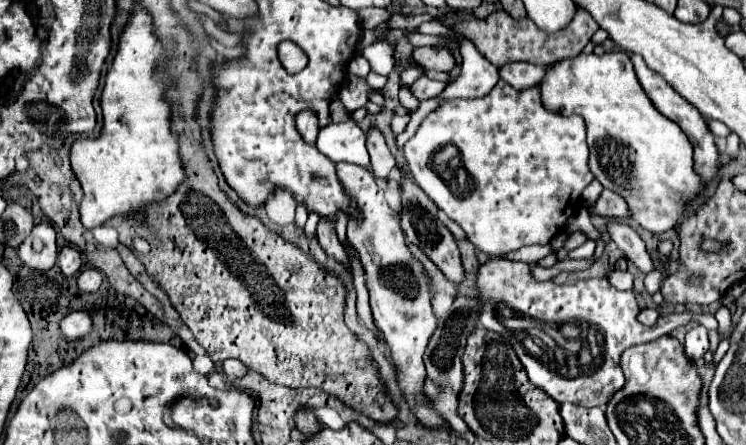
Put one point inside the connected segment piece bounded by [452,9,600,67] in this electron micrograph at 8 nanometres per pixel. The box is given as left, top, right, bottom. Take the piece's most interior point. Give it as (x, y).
(501, 39)

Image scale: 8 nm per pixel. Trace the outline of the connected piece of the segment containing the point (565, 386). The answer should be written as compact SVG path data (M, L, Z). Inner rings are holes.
M494 257L480 267L476 287L484 301L480 323L512 343L532 385L558 403L568 401L582 407L602 407L626 383L620 369L624 349L654 341L692 321L704 325L708 331L718 329L714 315L690 311L662 315L654 327L646 327L638 321L640 307L634 293L618 291L608 279L584 279L574 285L538 283L526 263L504 257Z

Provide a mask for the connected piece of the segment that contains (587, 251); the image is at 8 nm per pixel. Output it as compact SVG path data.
M586 241L584 245L580 245L580 247L576 247L574 251L570 251L570 255L568 257L572 257L572 259L588 259L588 257L592 257L594 255L594 241Z

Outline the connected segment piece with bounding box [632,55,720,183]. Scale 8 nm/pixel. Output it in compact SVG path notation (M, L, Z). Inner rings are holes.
M632 55L632 63L634 63L634 71L636 71L636 75L638 75L638 81L640 81L642 89L648 93L648 97L652 99L652 103L656 105L656 109L658 109L662 115L666 115L666 117L670 117L672 121L676 121L676 123L680 125L680 129L682 129L684 133L688 133L690 143L694 145L696 173L702 177L704 183L710 183L710 181L716 177L716 173L718 173L720 155L718 155L714 137L712 137L712 133L708 131L708 125L706 125L704 117L700 115L700 111L698 111L694 105L690 105L688 101L684 101L684 97L680 97L658 73L654 73L652 69L648 69L648 67L644 65L644 59L642 59L640 55Z

